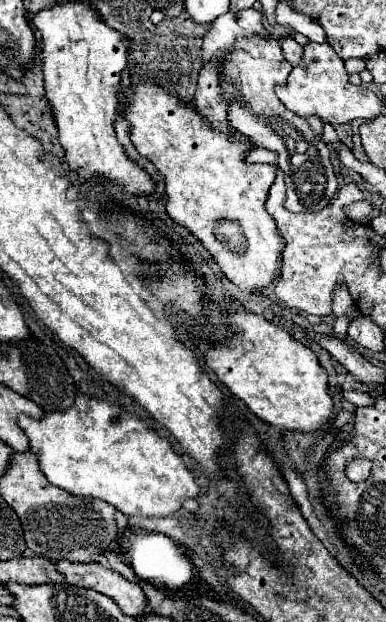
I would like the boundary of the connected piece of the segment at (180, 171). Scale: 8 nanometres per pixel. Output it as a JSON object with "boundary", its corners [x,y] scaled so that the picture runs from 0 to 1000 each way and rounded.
{"boundary":[[[342,122],[337,135],[306,138],[306,148],[316,151],[311,164],[316,186],[337,199],[337,225],[347,228],[352,241],[363,248],[378,248],[430,289],[430,312],[435,312],[430,341],[440,344],[440,350],[482,363],[528,392],[528,399],[539,399],[539,405],[560,415],[585,447],[601,450],[611,460],[622,460],[632,469],[663,469],[679,466],[684,460],[699,460],[725,437],[725,412],[736,386],[725,386],[710,354],[684,338],[684,325],[715,286],[720,267],[642,264],[637,248],[653,241],[642,222],[632,222],[606,209],[580,215],[549,206],[544,196],[528,186],[518,186],[503,167],[477,164],[440,141],[425,141],[404,129],[383,125],[352,132],[352,125],[368,122]]]}

